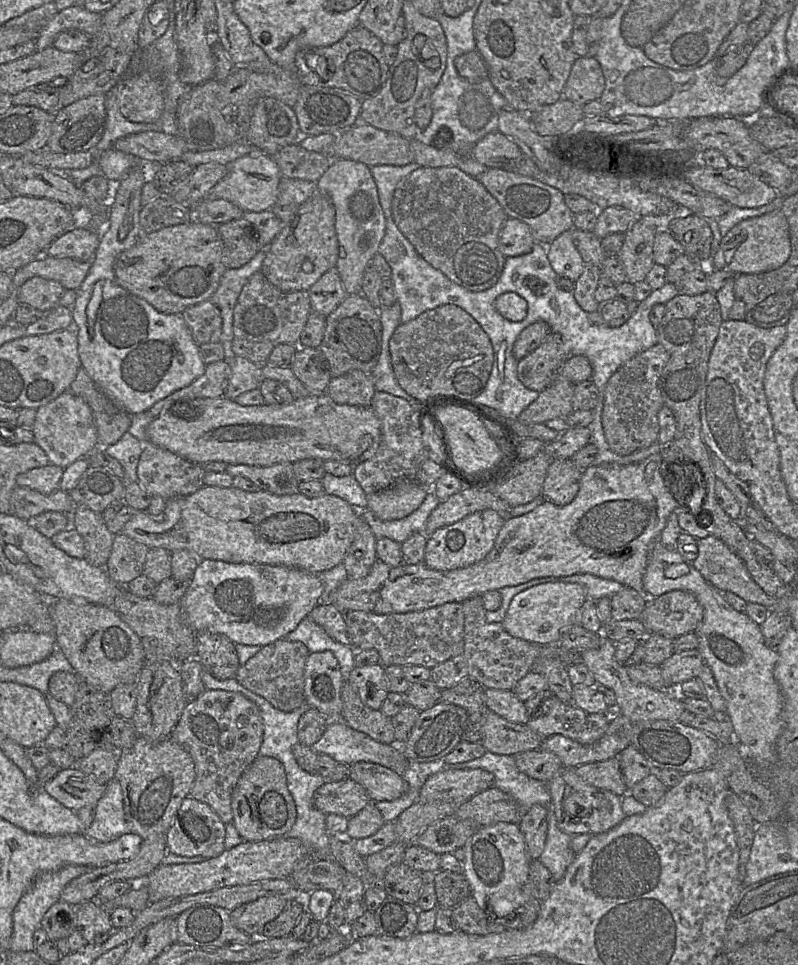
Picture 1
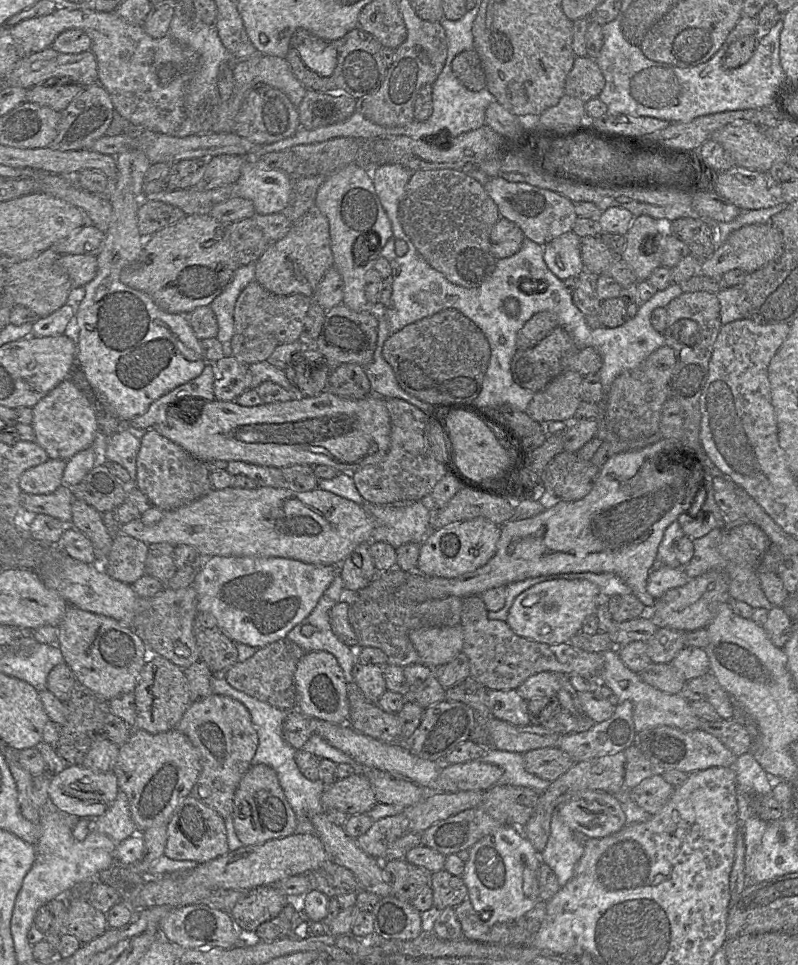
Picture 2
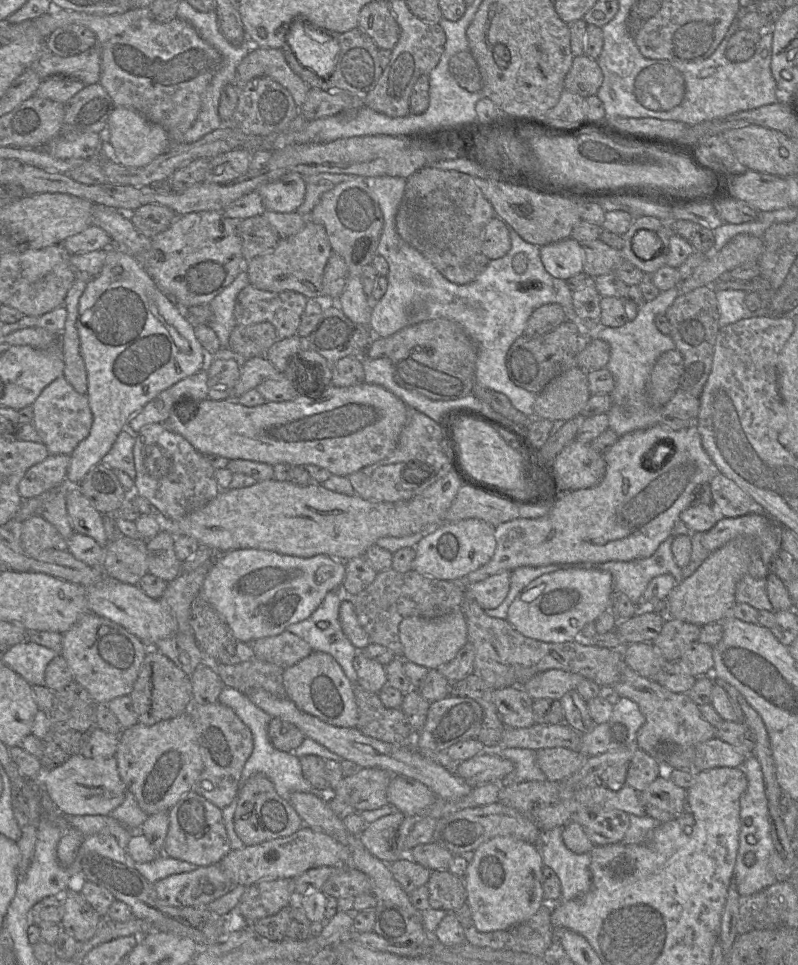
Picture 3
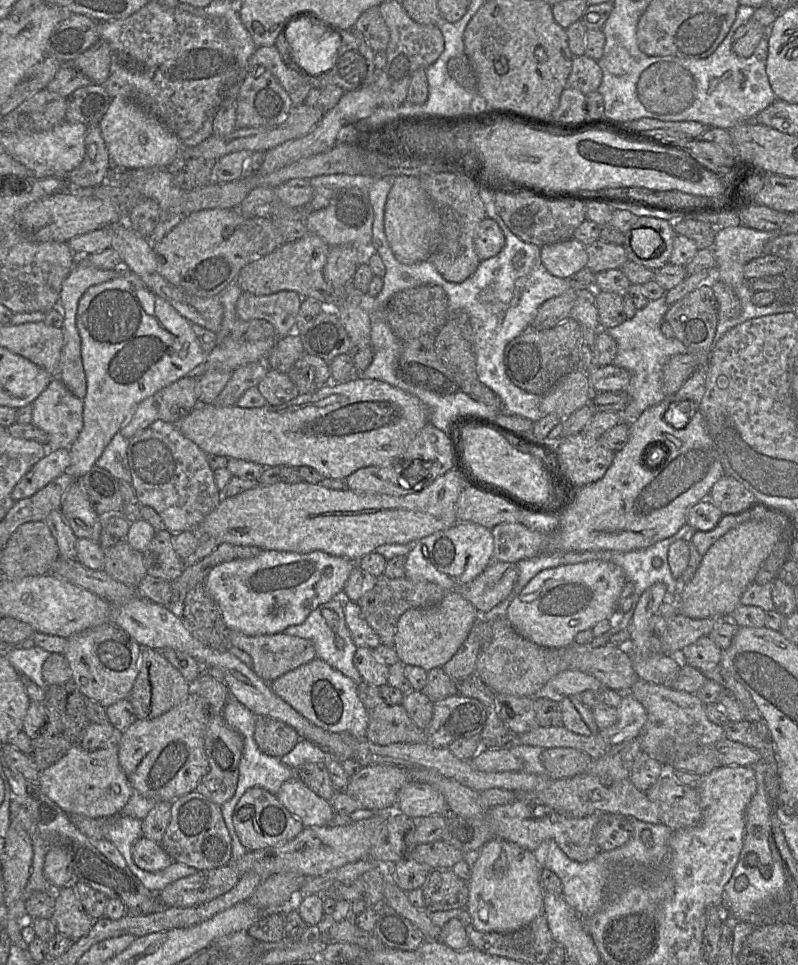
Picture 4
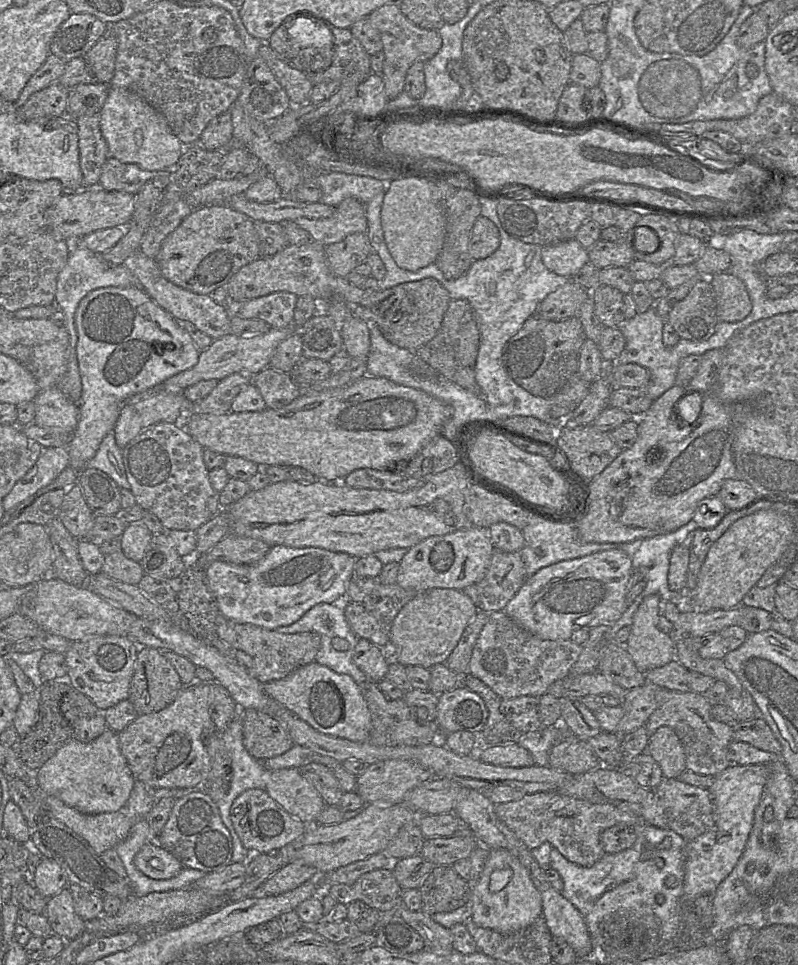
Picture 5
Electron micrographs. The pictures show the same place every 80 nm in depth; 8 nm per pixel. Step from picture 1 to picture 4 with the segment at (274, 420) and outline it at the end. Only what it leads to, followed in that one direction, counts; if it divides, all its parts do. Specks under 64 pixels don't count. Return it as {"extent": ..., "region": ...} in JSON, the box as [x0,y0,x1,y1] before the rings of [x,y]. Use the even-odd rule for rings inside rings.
{"extent":[173,377,429,480],"region":[[[353,377],[347,382],[328,384],[313,393],[299,394],[278,406],[266,404],[260,408],[241,408],[236,404],[222,407],[198,403],[185,418],[173,424],[206,454],[251,461],[265,468],[307,466],[323,478],[344,480],[358,469],[401,459],[427,423],[429,410],[416,396],[380,380]]]}

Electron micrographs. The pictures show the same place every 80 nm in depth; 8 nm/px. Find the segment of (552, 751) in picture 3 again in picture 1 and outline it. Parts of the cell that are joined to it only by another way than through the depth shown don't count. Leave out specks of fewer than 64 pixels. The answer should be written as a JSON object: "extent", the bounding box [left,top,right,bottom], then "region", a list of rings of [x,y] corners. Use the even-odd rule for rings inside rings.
{"extent":[513,749,563,782],"region":[[[544,749],[525,751],[513,756],[519,771],[543,782],[549,782],[563,767],[557,755]]]}

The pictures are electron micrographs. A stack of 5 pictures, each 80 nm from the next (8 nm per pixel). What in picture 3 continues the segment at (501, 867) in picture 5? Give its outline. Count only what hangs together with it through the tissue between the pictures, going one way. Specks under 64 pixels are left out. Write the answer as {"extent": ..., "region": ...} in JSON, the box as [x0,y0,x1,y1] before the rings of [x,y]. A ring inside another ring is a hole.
{"extent":[463,836,545,932],"region":[[[497,836],[475,851],[463,878],[476,929],[480,932],[505,930],[520,924],[545,903],[542,885],[544,863],[535,844],[510,837]]]}

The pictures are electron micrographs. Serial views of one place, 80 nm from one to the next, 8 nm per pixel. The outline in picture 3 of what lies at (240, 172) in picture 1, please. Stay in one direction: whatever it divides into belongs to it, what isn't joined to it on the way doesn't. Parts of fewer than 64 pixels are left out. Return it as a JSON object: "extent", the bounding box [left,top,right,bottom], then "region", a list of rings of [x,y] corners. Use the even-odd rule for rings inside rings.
{"extent":[256,173,306,212],"region":[[[288,173],[280,179],[262,185],[256,190],[266,211],[295,212],[303,203],[306,184],[298,173]]]}

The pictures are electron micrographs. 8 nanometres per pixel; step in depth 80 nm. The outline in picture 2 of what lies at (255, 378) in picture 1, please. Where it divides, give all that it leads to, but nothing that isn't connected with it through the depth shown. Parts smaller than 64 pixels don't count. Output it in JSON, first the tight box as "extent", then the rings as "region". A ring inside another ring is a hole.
{"extent":[213,356,251,401],"region":[[[227,356],[213,363],[216,400],[233,401],[251,387],[248,365],[234,356]]]}

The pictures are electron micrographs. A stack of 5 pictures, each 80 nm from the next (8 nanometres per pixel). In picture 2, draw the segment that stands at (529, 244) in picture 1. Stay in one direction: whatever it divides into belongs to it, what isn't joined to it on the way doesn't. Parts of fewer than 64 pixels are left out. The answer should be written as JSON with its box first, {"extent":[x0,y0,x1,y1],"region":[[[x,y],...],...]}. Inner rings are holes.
{"extent":[491,217,524,260],"region":[[[500,217],[491,230],[491,253],[498,260],[511,257],[521,249],[524,238],[516,223]]]}

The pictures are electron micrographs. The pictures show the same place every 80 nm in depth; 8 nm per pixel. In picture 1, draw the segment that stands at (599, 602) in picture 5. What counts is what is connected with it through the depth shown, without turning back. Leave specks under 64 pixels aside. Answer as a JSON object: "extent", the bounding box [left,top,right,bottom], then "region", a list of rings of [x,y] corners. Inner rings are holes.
{"extent":[502,584,587,645],"region":[[[539,584],[513,597],[502,624],[513,637],[541,645],[558,644],[564,630],[579,622],[579,614],[587,600],[586,590],[580,584]]]}

